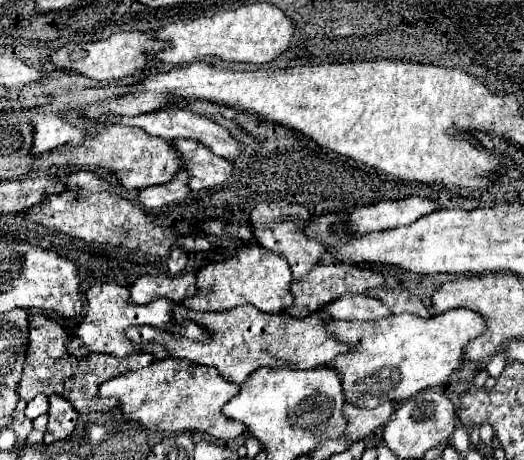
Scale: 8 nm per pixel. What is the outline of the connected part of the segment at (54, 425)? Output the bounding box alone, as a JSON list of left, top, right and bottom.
[44,394,78,444]

